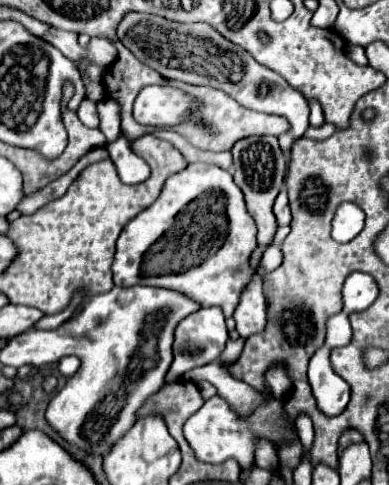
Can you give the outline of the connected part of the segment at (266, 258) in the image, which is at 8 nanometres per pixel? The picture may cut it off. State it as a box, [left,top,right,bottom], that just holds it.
[263,249,283,271]

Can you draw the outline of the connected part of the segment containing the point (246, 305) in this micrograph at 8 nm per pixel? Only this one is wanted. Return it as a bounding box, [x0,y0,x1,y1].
[235,279,267,339]

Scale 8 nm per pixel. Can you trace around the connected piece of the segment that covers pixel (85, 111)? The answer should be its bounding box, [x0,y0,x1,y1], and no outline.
[77,99,99,127]

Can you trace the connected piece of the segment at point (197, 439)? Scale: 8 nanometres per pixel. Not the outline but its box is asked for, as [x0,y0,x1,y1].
[183,395,297,469]

